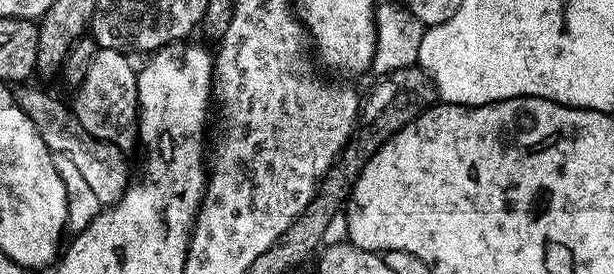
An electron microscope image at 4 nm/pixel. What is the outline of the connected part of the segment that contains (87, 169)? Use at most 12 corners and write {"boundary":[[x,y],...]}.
{"boundary":[[25,85],[18,101],[53,155],[101,207],[130,185],[125,151],[90,136],[65,103]]}

